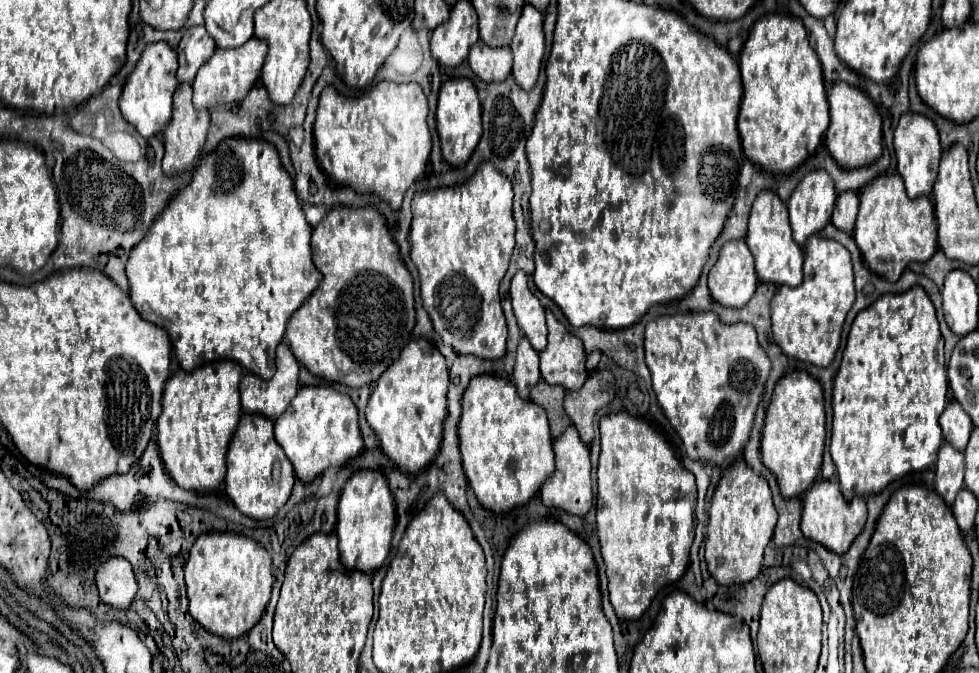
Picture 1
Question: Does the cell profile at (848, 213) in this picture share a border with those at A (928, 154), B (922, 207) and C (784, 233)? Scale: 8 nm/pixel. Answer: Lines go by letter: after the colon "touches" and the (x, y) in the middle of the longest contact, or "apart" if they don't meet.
A: apart
B: touches (857, 214)
C: apart

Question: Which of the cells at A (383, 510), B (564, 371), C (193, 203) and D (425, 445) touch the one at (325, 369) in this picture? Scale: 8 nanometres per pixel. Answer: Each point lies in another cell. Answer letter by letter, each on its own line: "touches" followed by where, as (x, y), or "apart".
A: apart
B: apart
C: touches (312, 291)
D: touches (393, 362)

